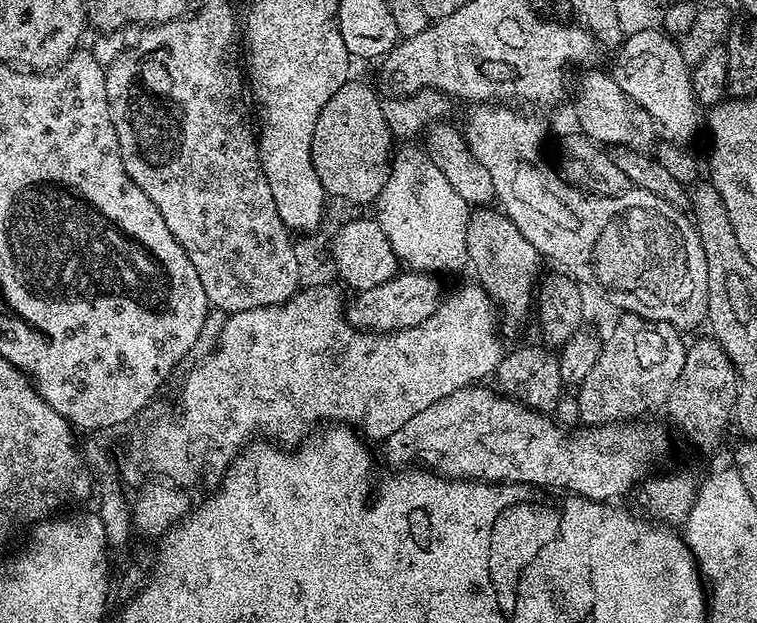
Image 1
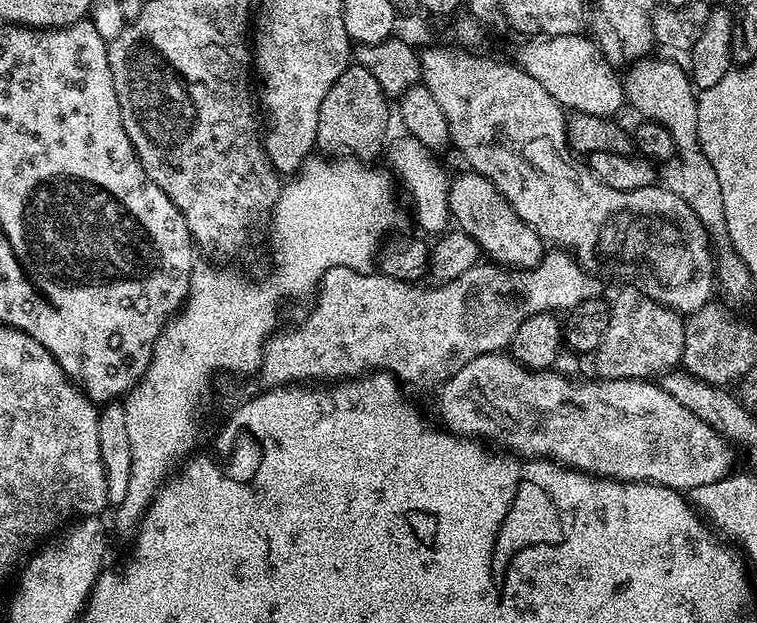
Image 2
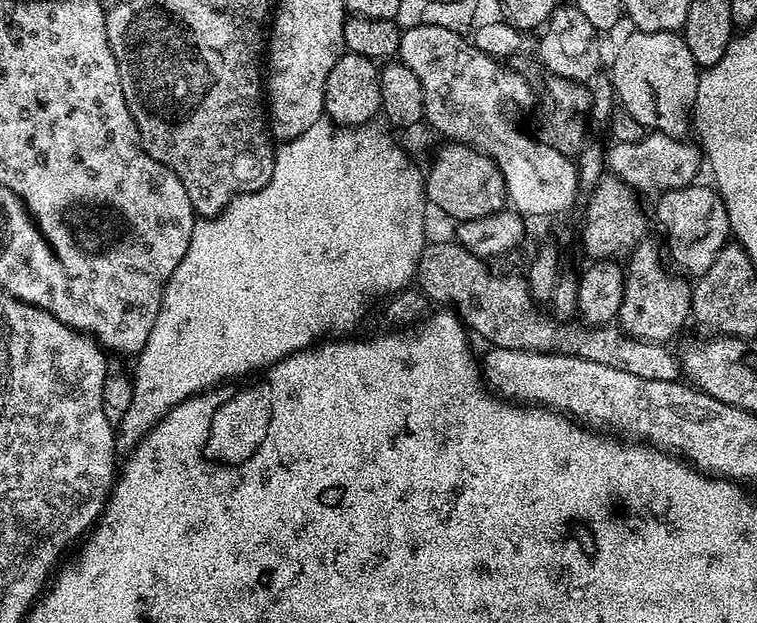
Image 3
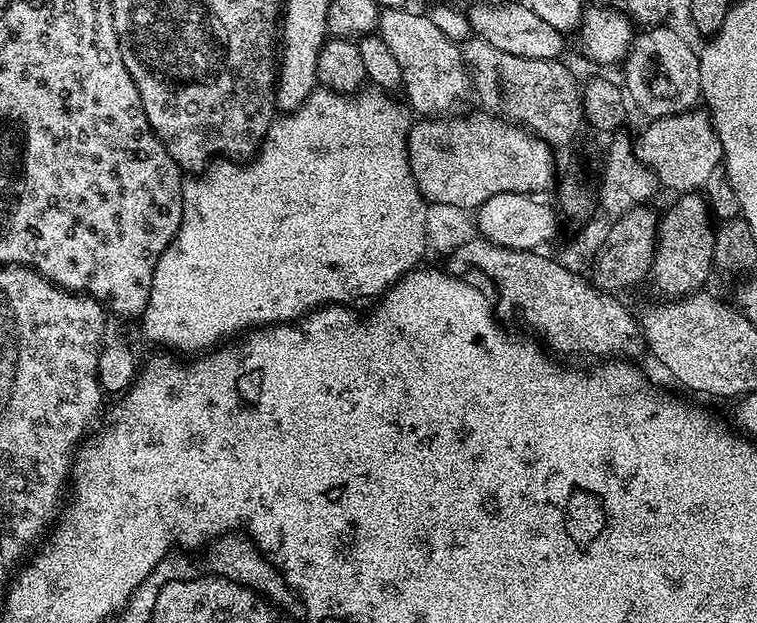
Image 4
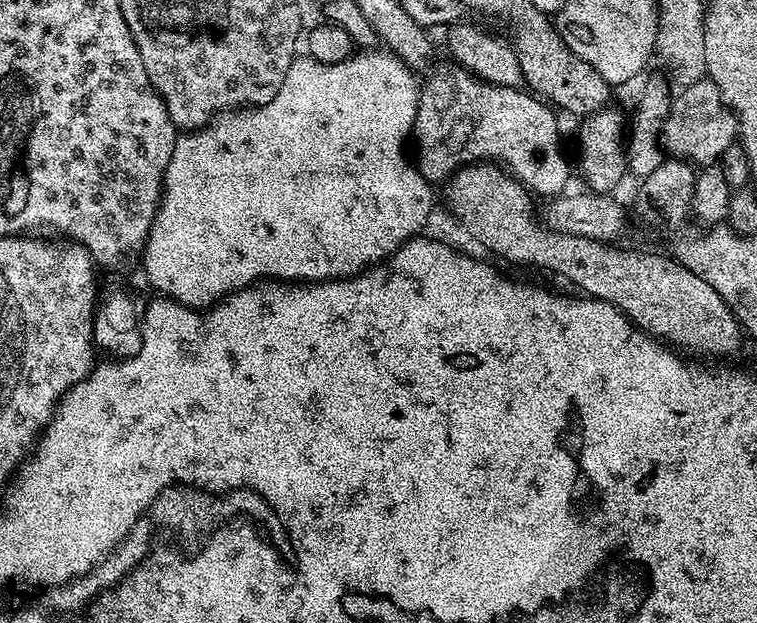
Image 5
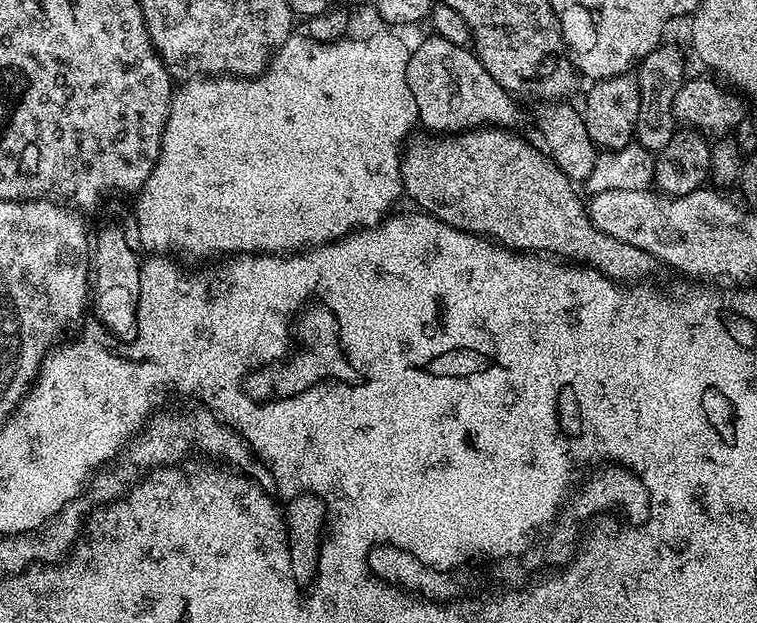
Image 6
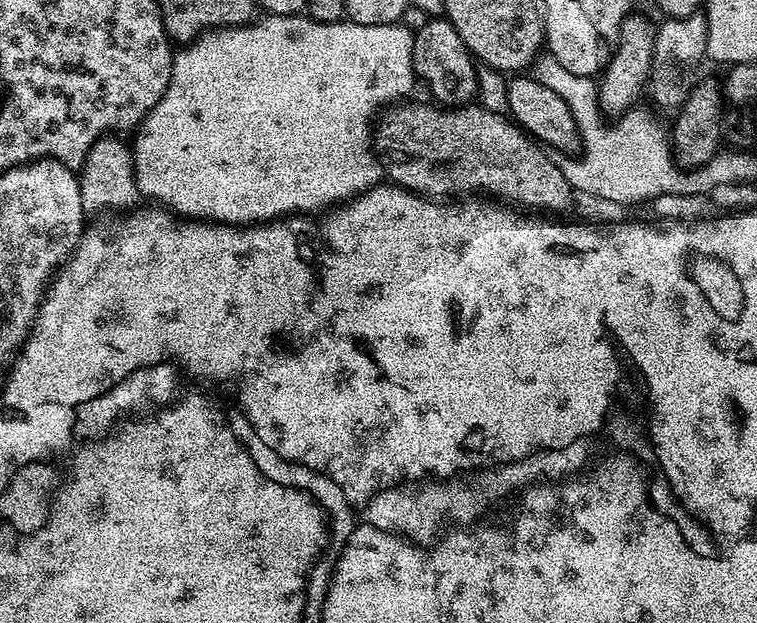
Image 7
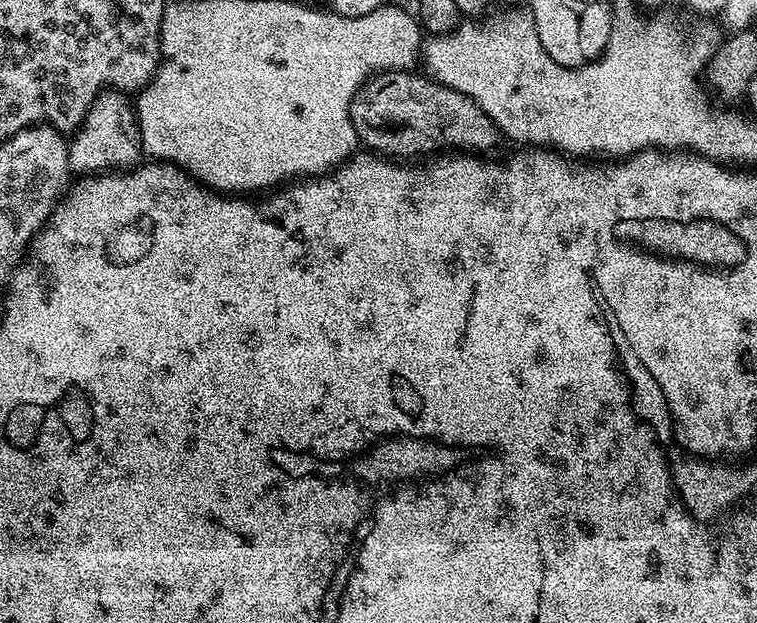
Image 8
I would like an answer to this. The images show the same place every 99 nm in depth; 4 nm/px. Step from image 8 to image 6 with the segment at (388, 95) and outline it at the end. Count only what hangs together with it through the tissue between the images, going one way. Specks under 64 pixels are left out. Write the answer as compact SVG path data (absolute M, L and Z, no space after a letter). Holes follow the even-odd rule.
M485 126L472 128L468 131L458 132L455 134L423 134L424 136L413 135L411 139L403 145L402 155L400 157L400 177L404 183L404 192L413 200L417 209L423 210L428 215L433 216L435 220L440 220L443 224L454 226L463 232L472 232L476 236L485 237L495 243L503 244L506 248L525 254L547 254L552 258L559 258L564 262L575 262L583 264L594 270L598 270L602 275L608 276L625 286L631 286L637 282L647 281L647 276L652 276L658 269L658 261L646 250L638 250L638 246L630 246L626 242L618 242L618 238L610 238L591 221L588 216L588 210L585 201L580 201L580 196L575 192L572 181L552 162L551 159L539 147L535 148L532 144L527 144L520 136L515 136L515 131L507 127Z

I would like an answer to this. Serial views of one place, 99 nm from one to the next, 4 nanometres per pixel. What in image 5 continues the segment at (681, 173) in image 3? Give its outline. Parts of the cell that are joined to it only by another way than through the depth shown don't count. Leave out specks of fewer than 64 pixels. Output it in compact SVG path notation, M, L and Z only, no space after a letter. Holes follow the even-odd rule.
M702 79L673 95L662 129L662 147L669 157L686 160L693 166L714 164L719 161L726 146L737 143L737 140L735 111L720 99L713 80Z

